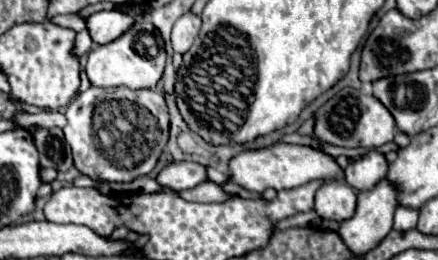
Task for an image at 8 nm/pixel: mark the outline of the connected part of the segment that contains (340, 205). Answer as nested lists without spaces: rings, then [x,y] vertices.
[[[334,179],[324,183],[316,191],[316,203],[314,211],[322,219],[334,219],[334,221],[346,221],[356,211],[356,193],[354,189],[344,183],[342,179]]]

